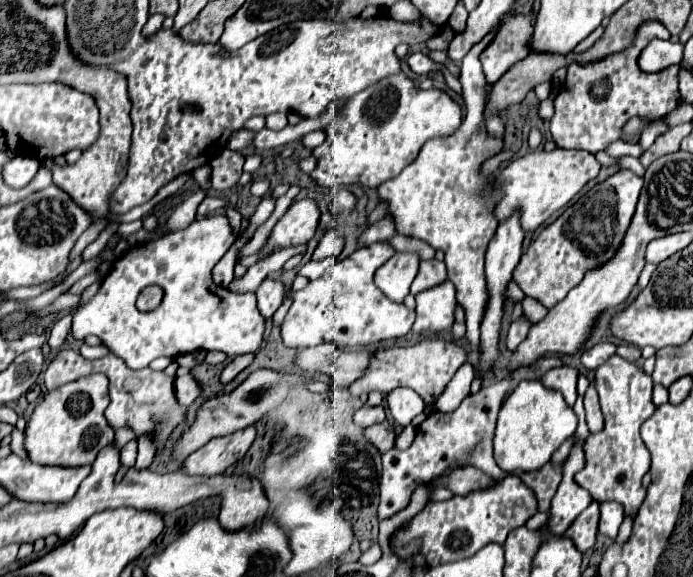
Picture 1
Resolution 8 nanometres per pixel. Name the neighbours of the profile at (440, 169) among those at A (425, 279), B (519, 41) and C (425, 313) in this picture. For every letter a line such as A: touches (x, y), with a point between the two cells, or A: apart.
A: touches (446, 269)
B: touches (481, 52)
C: touches (455, 289)

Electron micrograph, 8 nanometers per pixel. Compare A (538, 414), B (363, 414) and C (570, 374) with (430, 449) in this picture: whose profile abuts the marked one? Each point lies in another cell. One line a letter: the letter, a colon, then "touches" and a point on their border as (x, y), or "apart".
A: touches (496, 422)
B: apart
C: touches (550, 369)

